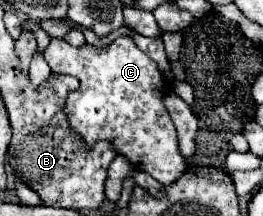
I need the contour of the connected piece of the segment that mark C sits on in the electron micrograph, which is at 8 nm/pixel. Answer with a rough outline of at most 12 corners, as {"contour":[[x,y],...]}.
{"contour":[[132,36],[106,50],[52,38],[62,106],[88,148],[106,140],[172,184],[187,165],[168,84]]}

